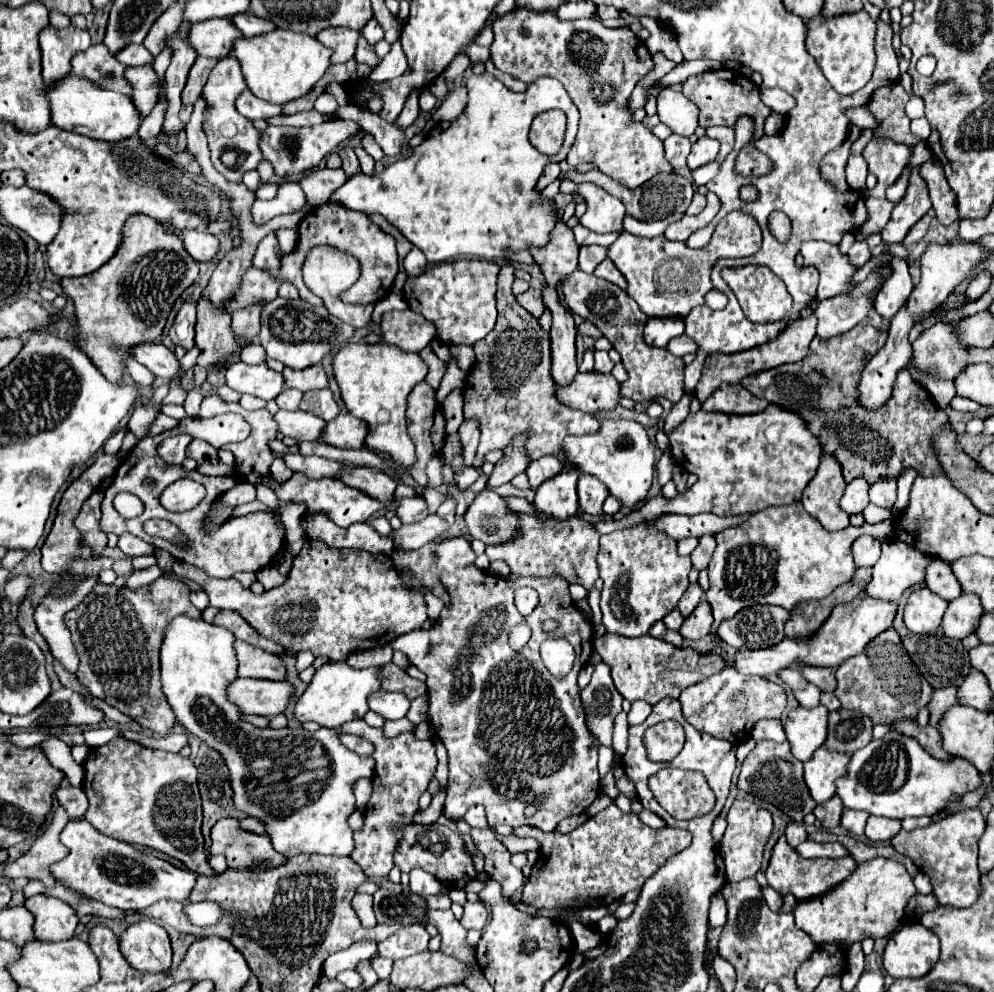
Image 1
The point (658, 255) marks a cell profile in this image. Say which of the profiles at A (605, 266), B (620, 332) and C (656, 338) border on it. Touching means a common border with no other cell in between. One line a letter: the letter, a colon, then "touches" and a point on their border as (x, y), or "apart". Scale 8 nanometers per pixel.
A: touches (619, 271)
B: touches (636, 303)
C: touches (666, 317)

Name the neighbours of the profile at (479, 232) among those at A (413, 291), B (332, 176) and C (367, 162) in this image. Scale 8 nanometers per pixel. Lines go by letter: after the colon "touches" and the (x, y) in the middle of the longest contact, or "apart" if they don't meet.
A: touches (465, 257)
B: touches (337, 188)
C: touches (367, 174)

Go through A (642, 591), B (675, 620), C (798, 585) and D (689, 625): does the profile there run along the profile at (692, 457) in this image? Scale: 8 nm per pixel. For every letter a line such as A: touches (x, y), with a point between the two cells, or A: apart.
A: touches (626, 526)
B: apart
C: touches (775, 506)
D: apart

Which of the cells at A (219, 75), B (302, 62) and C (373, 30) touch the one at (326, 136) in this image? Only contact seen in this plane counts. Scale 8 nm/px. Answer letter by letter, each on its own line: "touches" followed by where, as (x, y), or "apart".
A: touches (259, 145)
B: apart
C: apart

